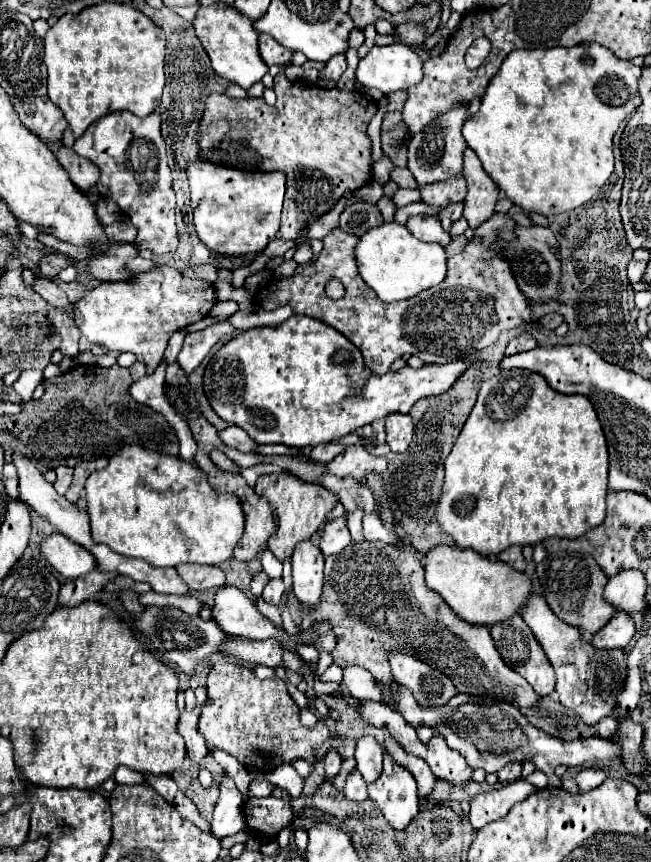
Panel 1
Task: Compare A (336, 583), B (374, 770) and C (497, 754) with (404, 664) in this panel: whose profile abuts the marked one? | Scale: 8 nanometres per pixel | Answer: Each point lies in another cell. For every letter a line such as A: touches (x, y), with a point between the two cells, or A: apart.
A: touches (421, 661)
B: apart
C: touches (416, 699)

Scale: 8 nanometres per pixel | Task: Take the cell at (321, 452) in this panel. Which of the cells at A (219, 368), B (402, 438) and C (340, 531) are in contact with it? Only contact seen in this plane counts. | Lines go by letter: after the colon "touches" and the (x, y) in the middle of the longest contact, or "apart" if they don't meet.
A: touches (330, 441)
B: apart
C: apart

